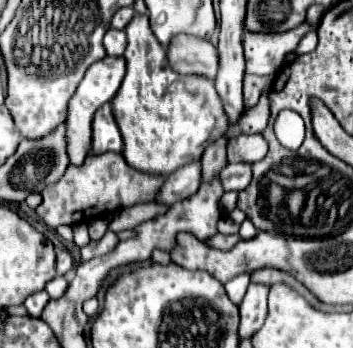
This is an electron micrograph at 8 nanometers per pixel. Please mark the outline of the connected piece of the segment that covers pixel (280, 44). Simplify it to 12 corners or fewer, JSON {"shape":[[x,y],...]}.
{"shape":[[244,31],[246,73],[276,73],[308,31]]}

